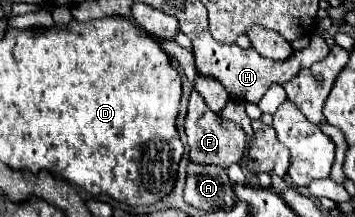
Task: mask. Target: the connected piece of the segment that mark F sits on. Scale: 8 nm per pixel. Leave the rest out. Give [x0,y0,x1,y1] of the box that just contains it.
[185,90,247,168]

